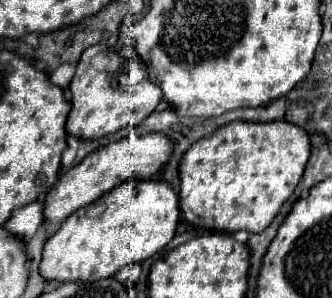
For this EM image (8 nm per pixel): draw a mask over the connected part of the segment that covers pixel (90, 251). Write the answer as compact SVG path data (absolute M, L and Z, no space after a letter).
M125 181L105 193L96 202L77 209L71 213L57 233L47 239L43 247L43 261L41 261L41 275L47 281L97 281L103 277L113 277L119 273L123 267L145 261L159 253L173 237L177 231L177 223L181 219L181 209L179 209L179 197L177 191L167 183L167 181Z

